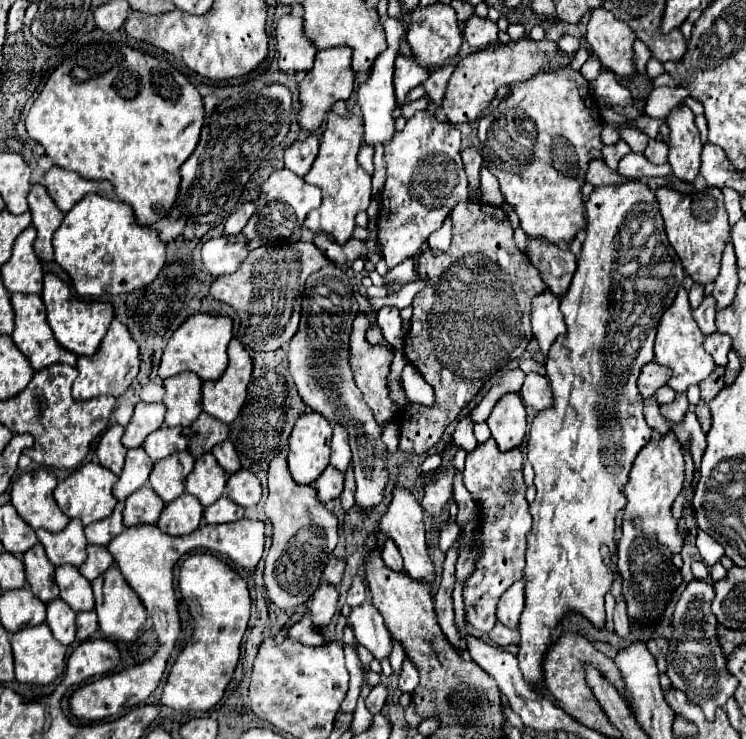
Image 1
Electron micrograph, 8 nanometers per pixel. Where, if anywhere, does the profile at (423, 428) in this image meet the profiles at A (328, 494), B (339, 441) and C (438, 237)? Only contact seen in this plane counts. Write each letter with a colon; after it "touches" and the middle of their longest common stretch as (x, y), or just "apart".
A: apart
B: apart
C: touches (450, 240)

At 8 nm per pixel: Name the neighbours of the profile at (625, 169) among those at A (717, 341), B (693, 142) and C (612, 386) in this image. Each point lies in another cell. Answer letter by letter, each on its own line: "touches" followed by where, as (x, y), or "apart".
A: apart
B: touches (671, 167)
C: touches (635, 178)

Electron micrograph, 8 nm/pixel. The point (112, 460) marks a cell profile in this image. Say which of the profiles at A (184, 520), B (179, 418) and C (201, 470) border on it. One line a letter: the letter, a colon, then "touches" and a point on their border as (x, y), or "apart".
A: apart
B: apart
C: apart

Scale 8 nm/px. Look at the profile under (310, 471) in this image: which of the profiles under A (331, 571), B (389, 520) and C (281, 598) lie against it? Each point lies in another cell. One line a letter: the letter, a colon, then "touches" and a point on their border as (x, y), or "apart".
A: apart
B: apart
C: touches (291, 475)

